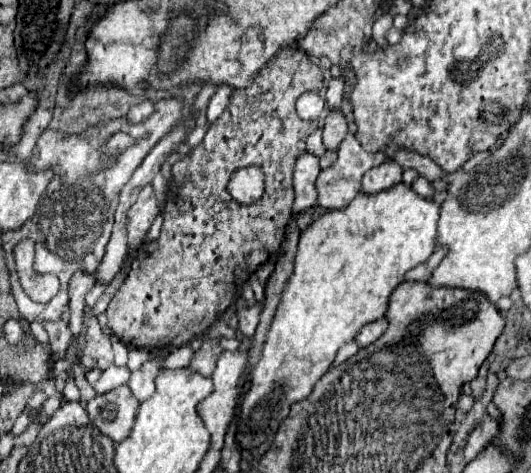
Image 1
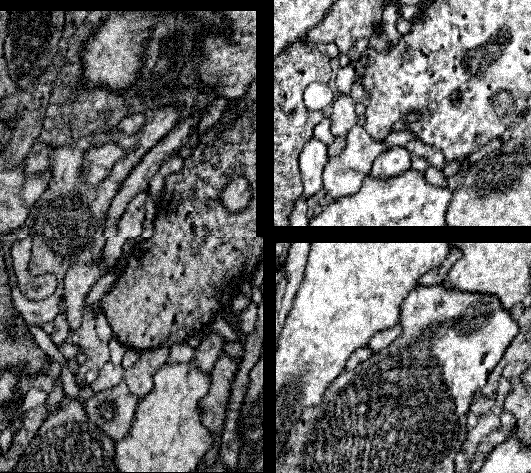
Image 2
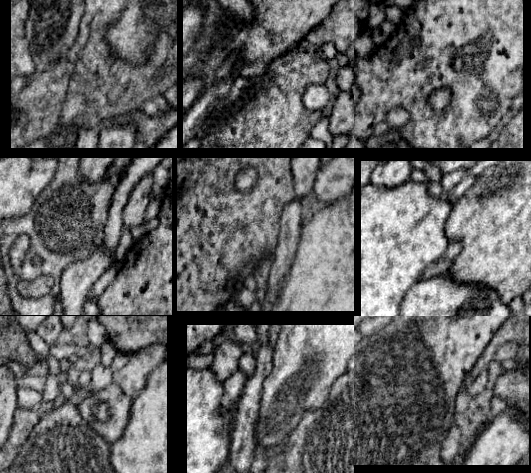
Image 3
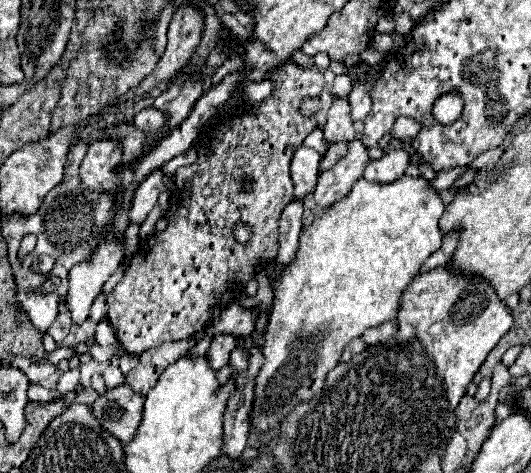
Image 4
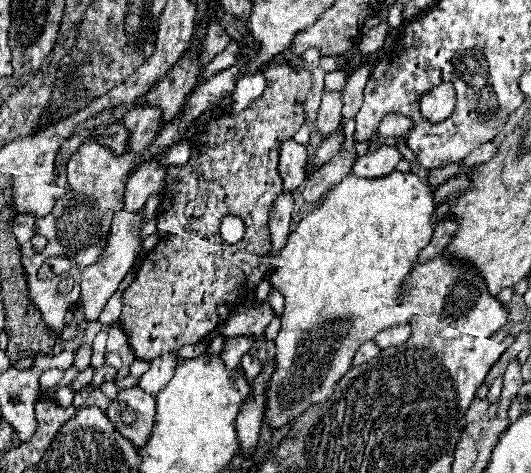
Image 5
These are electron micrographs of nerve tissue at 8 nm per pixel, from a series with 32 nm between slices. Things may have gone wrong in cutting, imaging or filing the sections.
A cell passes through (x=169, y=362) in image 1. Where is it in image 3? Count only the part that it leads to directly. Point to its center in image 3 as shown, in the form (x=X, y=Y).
(x=197, y=362)

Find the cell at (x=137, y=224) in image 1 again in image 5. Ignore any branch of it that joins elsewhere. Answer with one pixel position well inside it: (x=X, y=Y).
(x=150, y=178)

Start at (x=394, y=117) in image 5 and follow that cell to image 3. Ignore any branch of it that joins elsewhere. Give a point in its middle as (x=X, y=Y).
(x=396, y=118)

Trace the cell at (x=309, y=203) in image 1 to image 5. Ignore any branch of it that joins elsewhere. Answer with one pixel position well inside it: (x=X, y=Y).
(x=294, y=157)

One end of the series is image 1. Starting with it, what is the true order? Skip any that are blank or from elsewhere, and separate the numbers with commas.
1, 2, 3, 4, 5

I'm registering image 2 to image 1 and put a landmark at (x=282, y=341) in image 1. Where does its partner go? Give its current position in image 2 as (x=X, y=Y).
(x=292, y=347)

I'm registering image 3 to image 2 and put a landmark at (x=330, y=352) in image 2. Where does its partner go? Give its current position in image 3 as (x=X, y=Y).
(x=329, y=355)

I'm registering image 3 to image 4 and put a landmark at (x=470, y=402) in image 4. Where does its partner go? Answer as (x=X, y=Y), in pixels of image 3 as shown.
(x=468, y=393)

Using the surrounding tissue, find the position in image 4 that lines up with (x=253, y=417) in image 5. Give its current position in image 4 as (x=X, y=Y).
(x=243, y=414)

